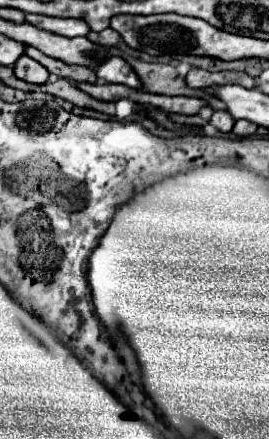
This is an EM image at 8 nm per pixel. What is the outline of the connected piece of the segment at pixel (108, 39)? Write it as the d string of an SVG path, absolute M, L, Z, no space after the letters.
M104 29L104 31L100 31L100 33L88 33L86 35L92 43L98 43L98 45L104 45L104 47L114 47L114 45L118 45L122 39L120 39L120 35L114 31L114 29Z

